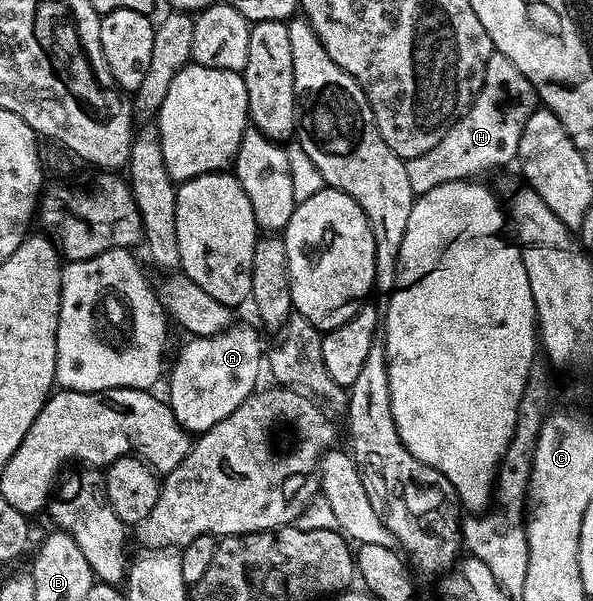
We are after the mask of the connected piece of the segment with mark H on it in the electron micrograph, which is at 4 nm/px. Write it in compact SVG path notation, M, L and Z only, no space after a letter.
M492 49L484 59L480 77L470 90L470 97L466 114L451 125L444 137L440 137L440 145L428 149L428 153L420 157L406 160L408 182L415 196L452 181L473 180L489 167L502 167L517 160L524 125L528 125L528 117L532 117L540 103L536 89L528 85L520 69L516 69L516 65L512 65L504 53Z

